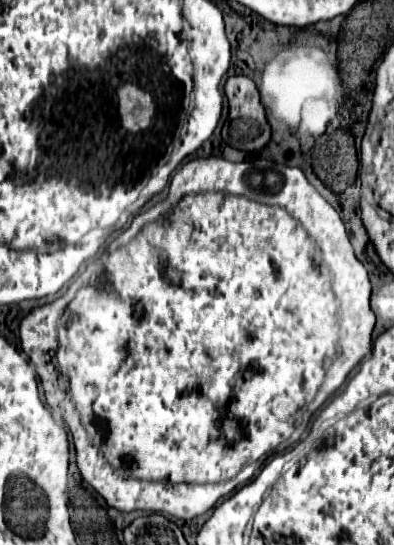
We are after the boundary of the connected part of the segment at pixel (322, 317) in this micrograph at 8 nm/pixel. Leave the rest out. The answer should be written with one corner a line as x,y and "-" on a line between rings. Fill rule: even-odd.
199,157
199,159
191,159
191,161
187,161
175,175
173,175
173,179
171,179
171,185
169,185
169,193
167,193
167,197
163,199
163,201
159,201
159,203
155,203
153,207
149,207
149,209
145,209
145,211
141,211
135,219
133,219
133,223
131,223
130,227
127,231
123,231
122,233
129,233
129,235
135,235
135,241
127,241
127,243
117,243
117,239
121,237
121,234
115,240
111,242
105,241
104,245
99,248
99,251
102,250
102,258
101,261
101,269
97,269
95,271
95,275
89,279
89,283
87,285
83,285
83,287
78,287
76,290
76,294
74,296
70,296
69,291
71,289
75,289
72,286
66,291
61,297
61,299
57,299
57,301
53,301
53,303
47,303
47,305
41,305
41,307
35,307
27,317
23,317
23,321
21,321
21,327
19,327
19,337
21,337
21,347
23,347
23,351
29,355
29,359
31,359
31,363
35,365
35,371
37,371
37,375
39,375
39,379
41,379
41,385
43,385
43,391
45,391
45,399
47,399
47,405
49,407
53,407
55,411
59,411
59,415
63,417
63,421
67,423
67,427
69,427
69,431
71,431
71,437
73,437
73,445
75,445
75,455
77,455
77,469
79,469
79,473
81,473
81,477
107,501
107,505
109,507
115,507
117,511
121,511
121,513
131,513
131,511
153,511
153,513
163,513
163,515
171,515
171,517
175,517
175,519
181,519
181,521
191,521
193,517
199,517
199,515
203,515
203,513
207,513
207,509
211,509
215,503
217,503
217,499
221,499
221,497
225,497
227,493
231,493
231,491
235,491
237,487
241,487
241,485
245,485
251,477
253,477
253,473
255,471
249,471
247,467
245,467
245,463
257,463
263,455
273,455
275,451
283,451
283,449
287,449
287,447
291,447
291,445
285,445
283,447
283,443
291,443
291,435
293,435
293,431
295,431
295,423
297,423
297,419
301,417
305,417
305,411
307,411
307,419
329,399
329,397
333,397
335,393
337,393
337,389
345,383
345,379
347,379
347,375
353,371
353,367
365,357
365,355
369,355
371,353
371,333
373,333
373,327
375,327
375,313
373,313
373,309
371,309
371,305
369,305
369,297
371,297
371,281
369,281
369,273
367,273
367,269
363,267
363,263
355,257
355,253
353,253
353,247
351,247
351,241
349,241
349,235
347,235
347,231
345,231
345,225
343,225
343,221
341,221
341,215
315,191
315,187
305,179
305,175
303,175
303,171
299,169
299,167
287,167
287,165
279,165
279,163
275,163
275,161
267,161
267,159
261,159
261,163
247,163
247,165
243,165
243,163
231,163
231,161
227,161
227,159
223,159
223,157
207,157
207,159
203,159
203,157
-
277,205
283,205
291,215
295,215
295,217
299,217
299,221
303,223
303,225
299,225
299,221
295,221
295,217
291,217
283,207
277,207
-
335,297
337,297
337,301
339,301
339,307
341,307
341,313
343,313
343,321
341,321
341,341
339,341
339,315
337,315
337,301
335,301
-
337,343
341,345
341,355
335,359
335,353
337,353

